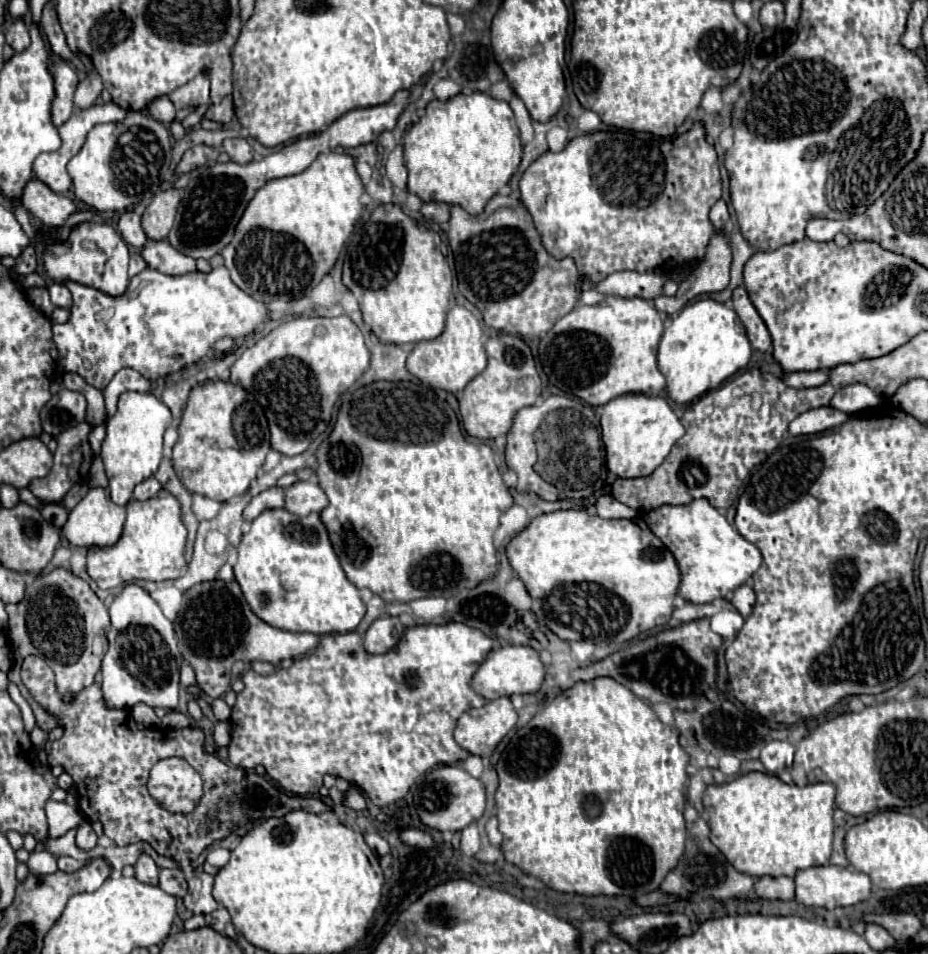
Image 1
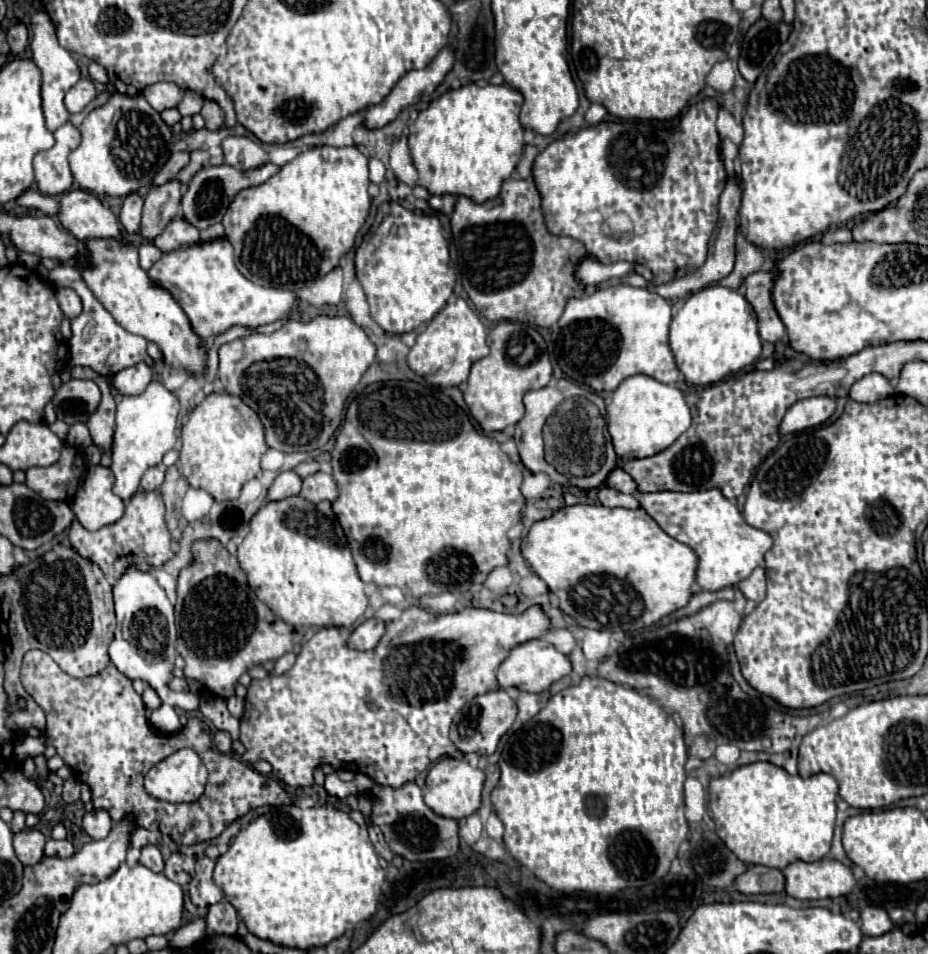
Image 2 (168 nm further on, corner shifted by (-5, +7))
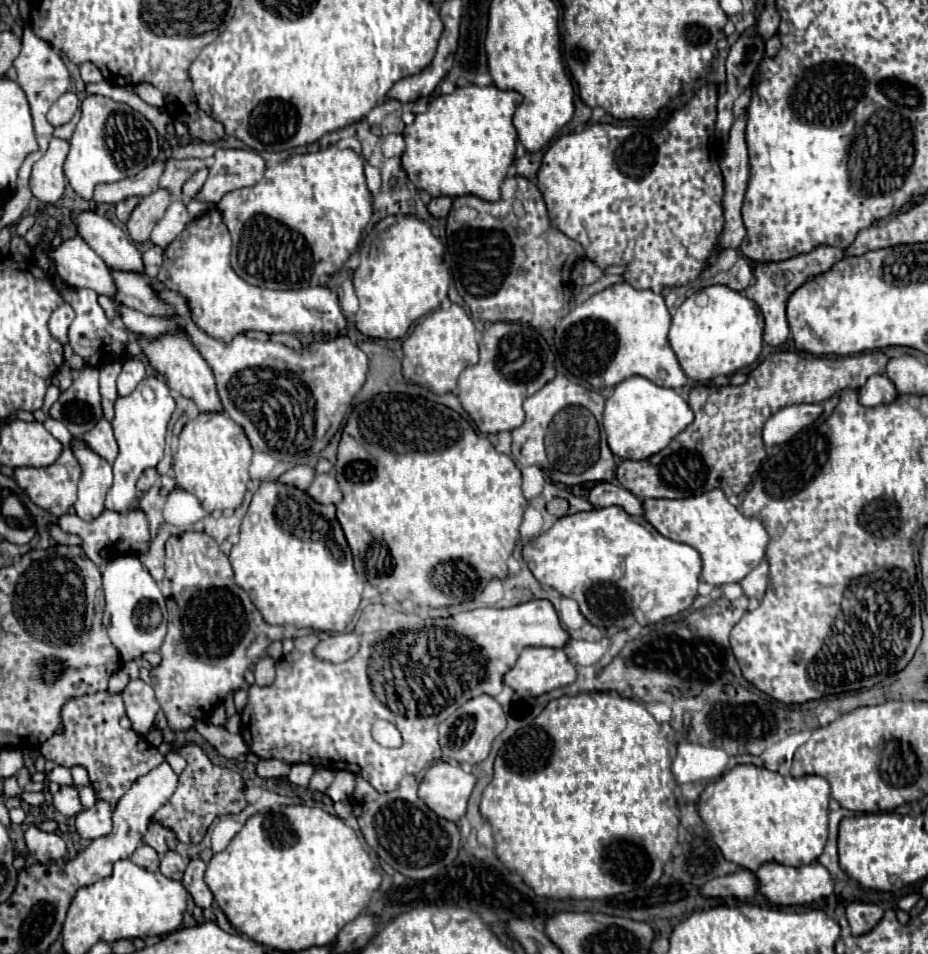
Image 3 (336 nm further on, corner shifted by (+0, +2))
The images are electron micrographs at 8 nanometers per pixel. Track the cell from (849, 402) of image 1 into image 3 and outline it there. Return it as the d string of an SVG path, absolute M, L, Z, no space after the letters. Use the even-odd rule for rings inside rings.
M874 375L860 389L860 403L866 407L892 403L898 397L896 385L886 375Z

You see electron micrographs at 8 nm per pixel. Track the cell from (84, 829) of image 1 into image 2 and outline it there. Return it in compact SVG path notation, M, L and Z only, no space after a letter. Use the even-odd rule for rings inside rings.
M95 810L91 814L85 814L83 830L93 840L101 840L101 838L105 838L111 832L111 816L105 810Z

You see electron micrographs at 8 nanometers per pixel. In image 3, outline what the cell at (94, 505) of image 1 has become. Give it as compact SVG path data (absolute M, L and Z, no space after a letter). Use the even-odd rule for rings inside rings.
M78 437L72 439L70 449L82 467L74 509L80 519L92 521L104 511L104 495L112 487L112 467Z

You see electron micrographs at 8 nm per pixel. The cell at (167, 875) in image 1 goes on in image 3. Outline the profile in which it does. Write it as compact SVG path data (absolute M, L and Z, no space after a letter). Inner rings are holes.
M168 851L162 861L160 861L160 871L170 877L170 879L176 879L180 881L182 875L184 875L184 869L186 869L188 861L180 857L176 851Z

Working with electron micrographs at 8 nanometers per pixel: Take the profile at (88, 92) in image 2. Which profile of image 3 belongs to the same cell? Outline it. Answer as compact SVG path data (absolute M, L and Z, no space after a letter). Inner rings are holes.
M64 93L46 113L46 119L52 127L60 127L72 119L72 115L78 109L78 97L74 93Z

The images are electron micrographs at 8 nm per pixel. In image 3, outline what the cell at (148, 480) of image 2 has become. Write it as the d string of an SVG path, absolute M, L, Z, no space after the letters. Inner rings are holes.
M146 469L144 473L142 473L142 477L138 479L138 489L140 491L148 491L152 485L156 485L158 483L158 473L156 473L156 469Z

